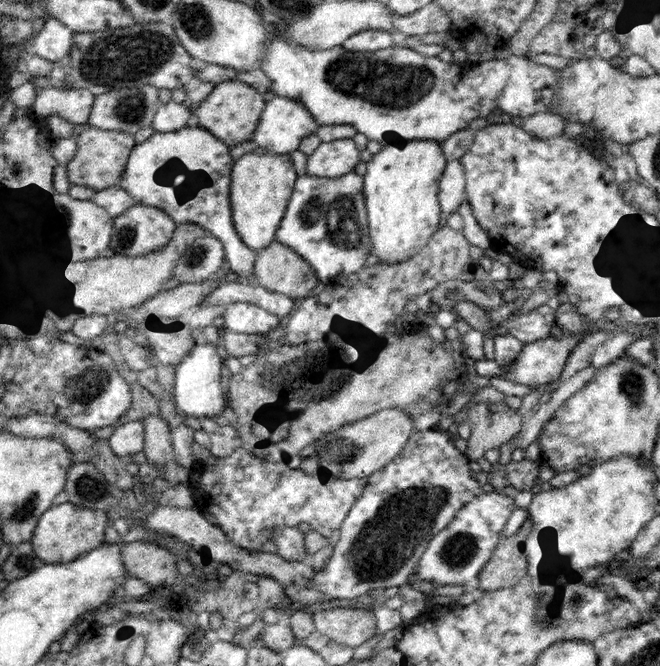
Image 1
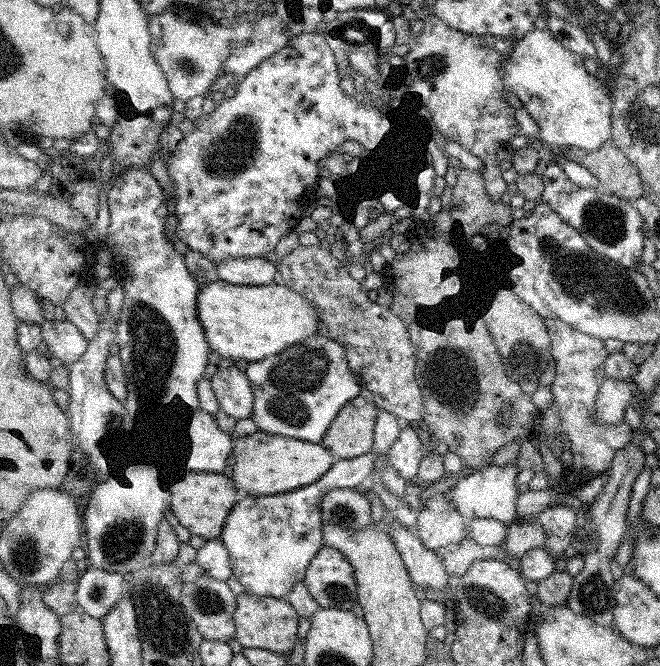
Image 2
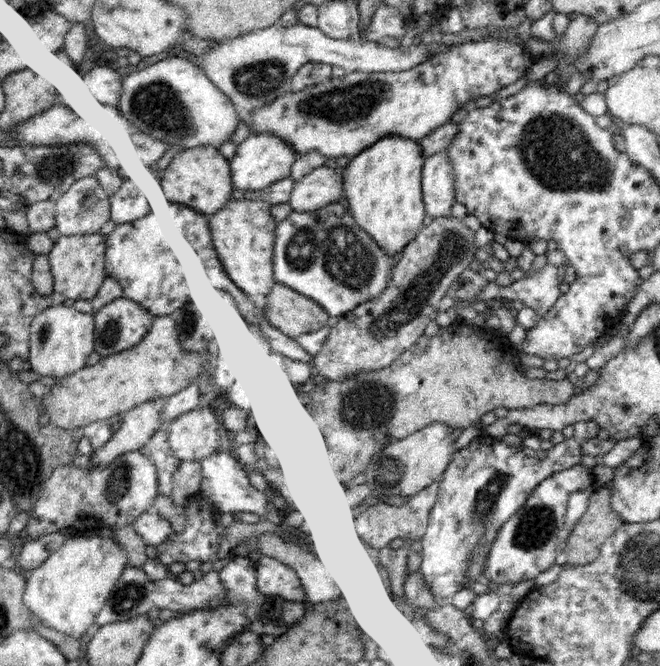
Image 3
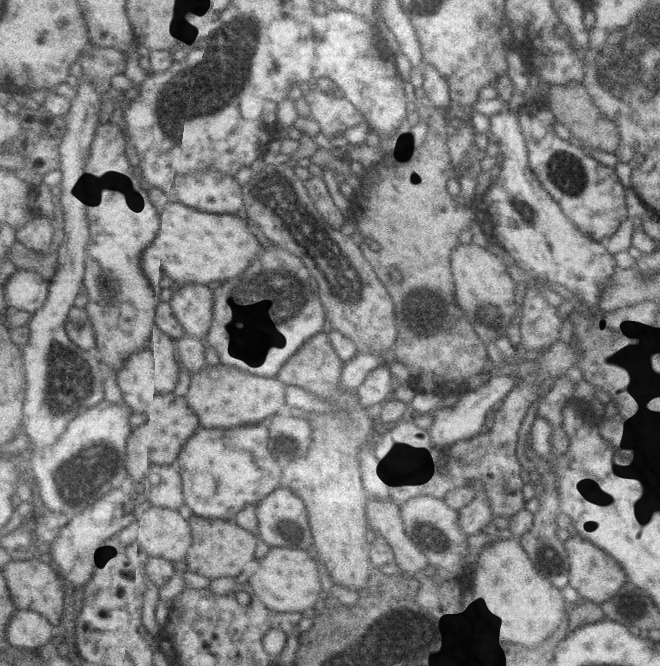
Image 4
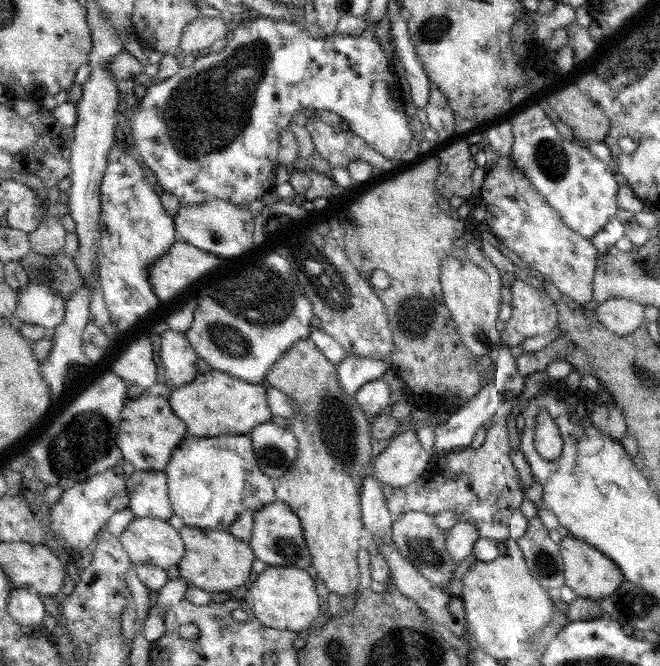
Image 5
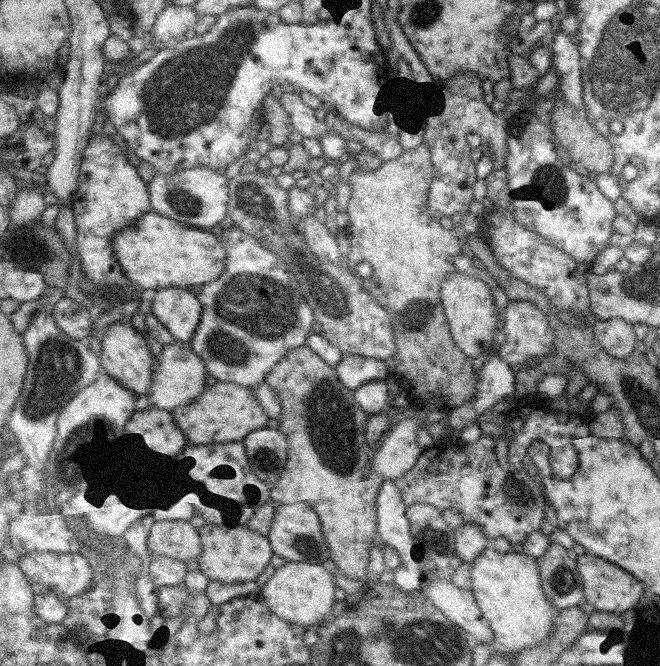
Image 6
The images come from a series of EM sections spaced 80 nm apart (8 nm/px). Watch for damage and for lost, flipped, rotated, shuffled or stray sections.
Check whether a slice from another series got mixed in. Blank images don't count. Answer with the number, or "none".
none

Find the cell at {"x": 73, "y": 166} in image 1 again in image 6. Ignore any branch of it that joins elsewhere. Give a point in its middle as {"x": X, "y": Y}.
{"x": 235, "y": 554}

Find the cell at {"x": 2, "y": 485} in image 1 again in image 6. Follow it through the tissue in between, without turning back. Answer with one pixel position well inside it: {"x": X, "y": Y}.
{"x": 509, "y": 587}

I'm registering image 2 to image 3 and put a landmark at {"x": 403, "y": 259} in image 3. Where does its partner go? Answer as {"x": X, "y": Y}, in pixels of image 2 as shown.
{"x": 314, "y": 312}

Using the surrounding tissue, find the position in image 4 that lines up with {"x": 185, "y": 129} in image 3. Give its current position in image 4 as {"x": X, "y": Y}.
{"x": 104, "y": 459}

